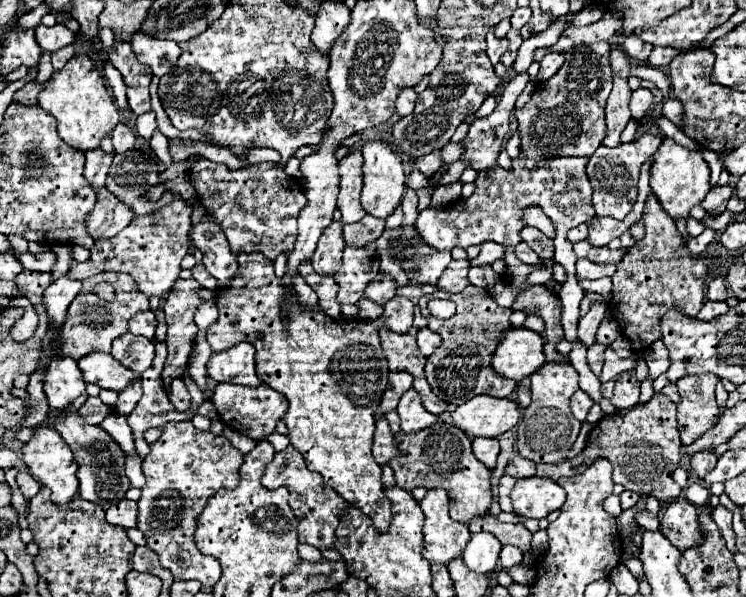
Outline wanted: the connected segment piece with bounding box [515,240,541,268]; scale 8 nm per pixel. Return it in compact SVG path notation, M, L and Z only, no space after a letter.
M521 240L517 246L515 246L515 254L517 254L517 258L521 260L521 262L525 262L525 264L533 264L533 266L537 266L537 268L541 268L541 262L539 262L539 256Z

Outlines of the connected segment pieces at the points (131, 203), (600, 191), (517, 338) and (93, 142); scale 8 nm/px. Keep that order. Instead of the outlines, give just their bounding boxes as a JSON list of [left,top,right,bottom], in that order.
[[107,152,175,215],[587,134,663,220],[491,328,543,382],[39,56,119,152]]

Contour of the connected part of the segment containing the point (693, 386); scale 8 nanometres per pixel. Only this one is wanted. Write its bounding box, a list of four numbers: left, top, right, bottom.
[677,374,719,446]

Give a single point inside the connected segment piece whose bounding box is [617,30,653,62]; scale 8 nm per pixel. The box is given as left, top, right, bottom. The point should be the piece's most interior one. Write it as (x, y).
(635, 47)

